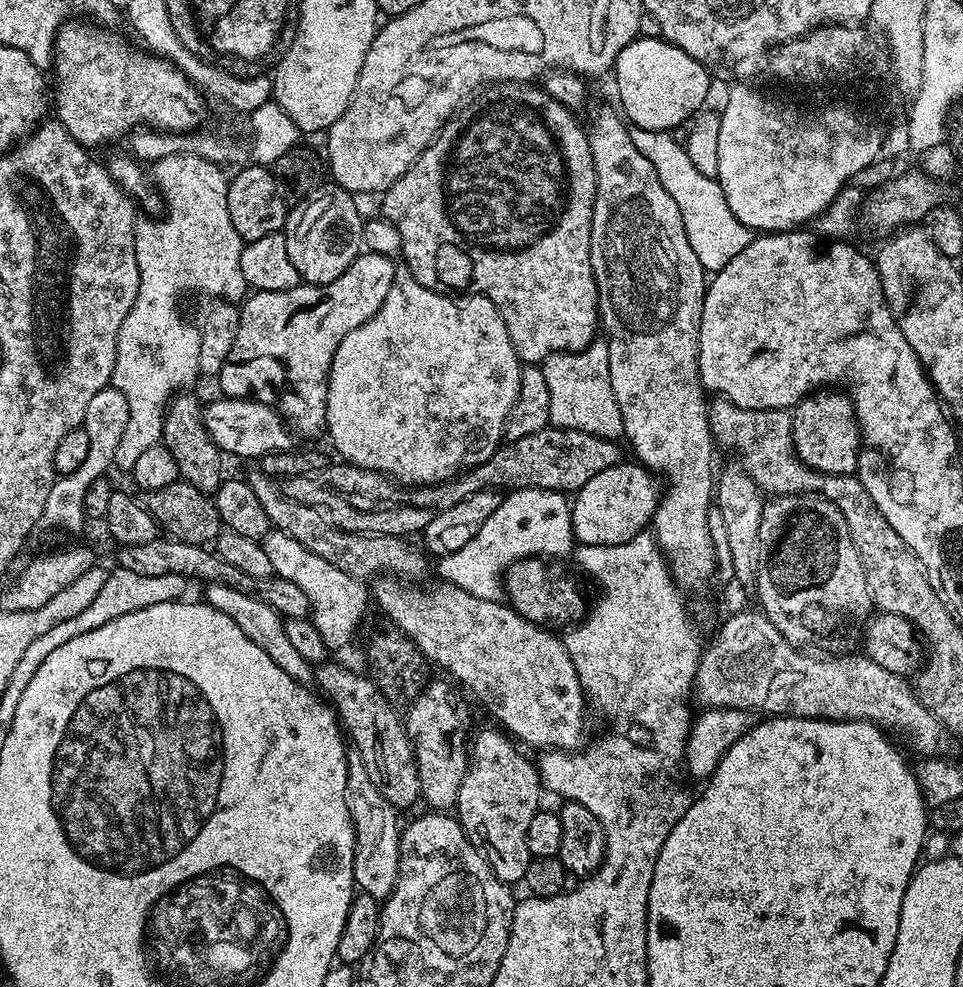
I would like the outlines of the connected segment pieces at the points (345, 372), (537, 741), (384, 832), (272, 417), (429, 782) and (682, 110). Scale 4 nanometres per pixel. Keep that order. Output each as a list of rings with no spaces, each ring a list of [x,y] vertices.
[[[403,274],[391,281],[388,285],[386,302],[362,326],[350,330],[346,338],[338,346],[328,371],[328,393],[326,394],[326,436],[332,439],[336,452],[341,461],[365,468],[371,472],[380,472],[405,486],[419,486],[422,484],[441,484],[443,480],[452,479],[450,470],[458,460],[476,460],[490,458],[504,440],[504,423],[510,414],[510,406],[514,406],[514,398],[518,398],[518,382],[522,362],[510,342],[510,334],[506,330],[506,322],[502,314],[490,302],[490,298],[479,294],[460,298],[460,301],[451,300],[451,295],[445,294],[436,288],[422,286],[410,274]]]
[[[380,578],[374,584],[374,600],[380,603],[380,608],[389,616],[391,623],[399,628],[405,636],[416,644],[416,649],[424,655],[424,659],[436,664],[440,668],[445,668],[449,672],[447,675],[459,685],[462,685],[469,693],[473,692],[476,696],[481,696],[482,699],[488,700],[488,708],[496,715],[495,723],[507,733],[510,733],[521,745],[529,744],[535,750],[576,750],[585,743],[584,740],[584,704],[586,708],[586,697],[584,688],[580,685],[578,674],[574,670],[574,662],[570,658],[570,654],[566,650],[563,639],[559,635],[555,636],[555,631],[549,630],[547,627],[530,622],[526,618],[522,618],[517,612],[512,609],[507,603],[500,600],[487,600],[486,598],[476,598],[474,594],[470,594],[466,590],[462,590],[456,584],[447,582],[439,582],[433,588],[423,592],[420,586],[409,586],[407,583],[401,582],[396,578]]]
[[[352,754],[348,758],[348,809],[352,815],[352,828],[356,832],[356,854],[352,879],[360,892],[370,894],[377,902],[383,902],[394,890],[398,870],[400,869],[401,821],[396,821],[397,809],[370,782],[366,766],[362,766],[359,756]]]
[[[219,398],[205,403],[202,408],[204,428],[220,447],[221,453],[232,456],[259,458],[271,452],[287,452],[293,447],[293,433],[270,406],[251,398]]]
[[[447,679],[435,680],[425,684],[423,692],[407,705],[406,727],[408,735],[414,741],[416,769],[420,779],[420,794],[423,803],[428,803],[427,807],[432,810],[448,810],[456,803],[456,795],[462,786],[462,778],[468,773],[470,763],[470,752],[466,747],[466,740],[464,744],[464,735],[468,732],[468,708],[463,704],[465,693],[455,683]]]
[[[655,35],[646,36],[630,41],[616,59],[614,73],[616,92],[620,95],[619,107],[629,125],[655,132],[676,130],[679,124],[687,125],[705,107],[710,73],[690,58],[686,50]]]

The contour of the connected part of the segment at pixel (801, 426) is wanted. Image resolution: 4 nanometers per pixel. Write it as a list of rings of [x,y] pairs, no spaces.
[[[817,390],[804,397],[791,409],[792,414],[792,444],[796,447],[796,457],[806,466],[810,466],[816,472],[825,472],[831,476],[850,476],[860,467],[860,425],[856,423],[856,412],[852,409],[852,402],[847,395],[840,390]]]

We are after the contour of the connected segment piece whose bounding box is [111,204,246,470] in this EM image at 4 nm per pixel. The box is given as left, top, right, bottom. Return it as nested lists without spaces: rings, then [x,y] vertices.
[[[172,204],[172,212],[176,212],[176,220],[170,220],[166,216],[163,218],[144,218],[136,225],[136,257],[138,258],[138,274],[140,275],[140,293],[138,298],[134,298],[134,306],[130,306],[130,314],[126,314],[126,318],[122,322],[122,330],[118,334],[118,342],[116,343],[116,361],[114,362],[114,370],[112,371],[111,387],[122,390],[122,394],[126,394],[126,402],[130,406],[130,422],[126,422],[126,434],[122,434],[122,442],[118,442],[118,454],[116,455],[115,467],[117,469],[131,470],[134,462],[138,462],[138,457],[155,444],[161,443],[162,440],[162,421],[166,411],[166,405],[171,401],[172,397],[177,395],[181,390],[187,389],[188,384],[192,384],[198,380],[200,376],[200,367],[198,366],[198,342],[200,341],[200,333],[195,327],[192,328],[176,313],[176,307],[180,304],[180,295],[183,292],[201,292],[207,298],[223,298],[233,302],[240,302],[245,299],[246,285],[242,278],[242,270],[240,269],[240,255],[246,243],[238,234],[238,230],[234,230],[234,222],[230,222],[230,210],[224,212],[224,204]]]

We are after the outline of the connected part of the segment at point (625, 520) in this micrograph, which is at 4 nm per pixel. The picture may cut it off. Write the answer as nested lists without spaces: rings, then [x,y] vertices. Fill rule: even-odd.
[[[617,462],[610,470],[594,474],[594,478],[575,493],[571,501],[572,534],[580,544],[618,546],[622,542],[630,542],[630,538],[651,525],[662,492],[653,473],[639,462],[631,463]]]

